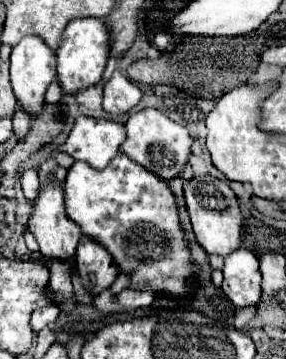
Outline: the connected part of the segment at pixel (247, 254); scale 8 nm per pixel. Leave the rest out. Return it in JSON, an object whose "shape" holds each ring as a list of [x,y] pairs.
{"shape":[[[238,249],[224,259],[224,283],[222,291],[234,303],[234,307],[258,305],[262,275],[258,269],[258,259],[248,249]]]}

